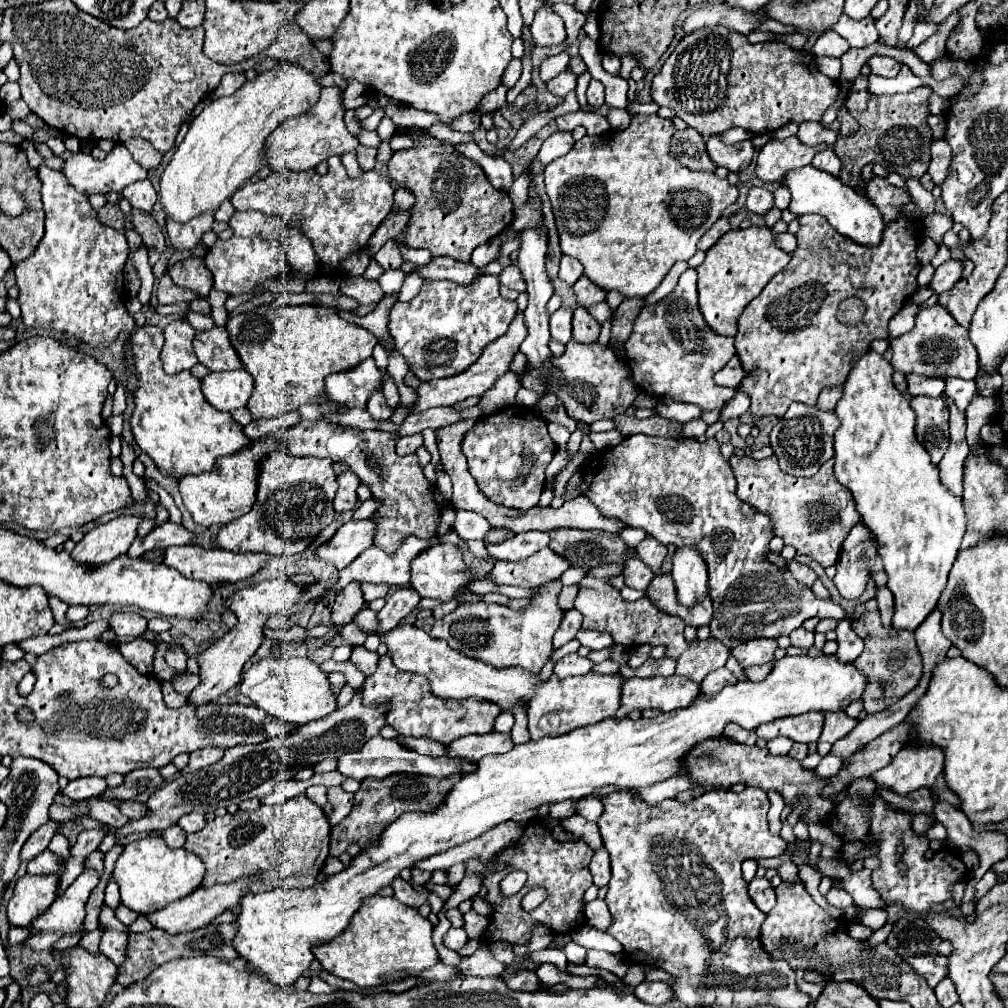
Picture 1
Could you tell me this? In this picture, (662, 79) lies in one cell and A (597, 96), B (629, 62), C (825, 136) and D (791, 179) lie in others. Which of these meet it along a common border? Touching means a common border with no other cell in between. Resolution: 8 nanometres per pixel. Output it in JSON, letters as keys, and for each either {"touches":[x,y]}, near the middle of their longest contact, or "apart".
{"A":"apart","B":"apart","C":{"touches":[810,120]},"D":"apart"}

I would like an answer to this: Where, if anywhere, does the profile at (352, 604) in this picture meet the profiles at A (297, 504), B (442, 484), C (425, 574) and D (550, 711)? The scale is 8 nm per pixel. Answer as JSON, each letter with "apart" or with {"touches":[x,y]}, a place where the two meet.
{"A":"apart","B":"apart","C":"apart","D":{"touches":[356,613]}}

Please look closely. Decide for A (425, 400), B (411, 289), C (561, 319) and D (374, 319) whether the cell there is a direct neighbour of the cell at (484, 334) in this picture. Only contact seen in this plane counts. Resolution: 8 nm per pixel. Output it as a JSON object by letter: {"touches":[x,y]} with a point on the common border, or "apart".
{"A":{"touches":[477,358]},"B":{"touches":[414,297]},"C":"apart","D":{"touches":[388,323]}}

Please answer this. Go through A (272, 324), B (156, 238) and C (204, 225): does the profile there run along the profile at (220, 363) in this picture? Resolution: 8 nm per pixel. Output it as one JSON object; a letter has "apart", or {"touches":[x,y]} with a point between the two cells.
{"A":{"touches":[234,347]},"B":"apart","C":"apart"}

